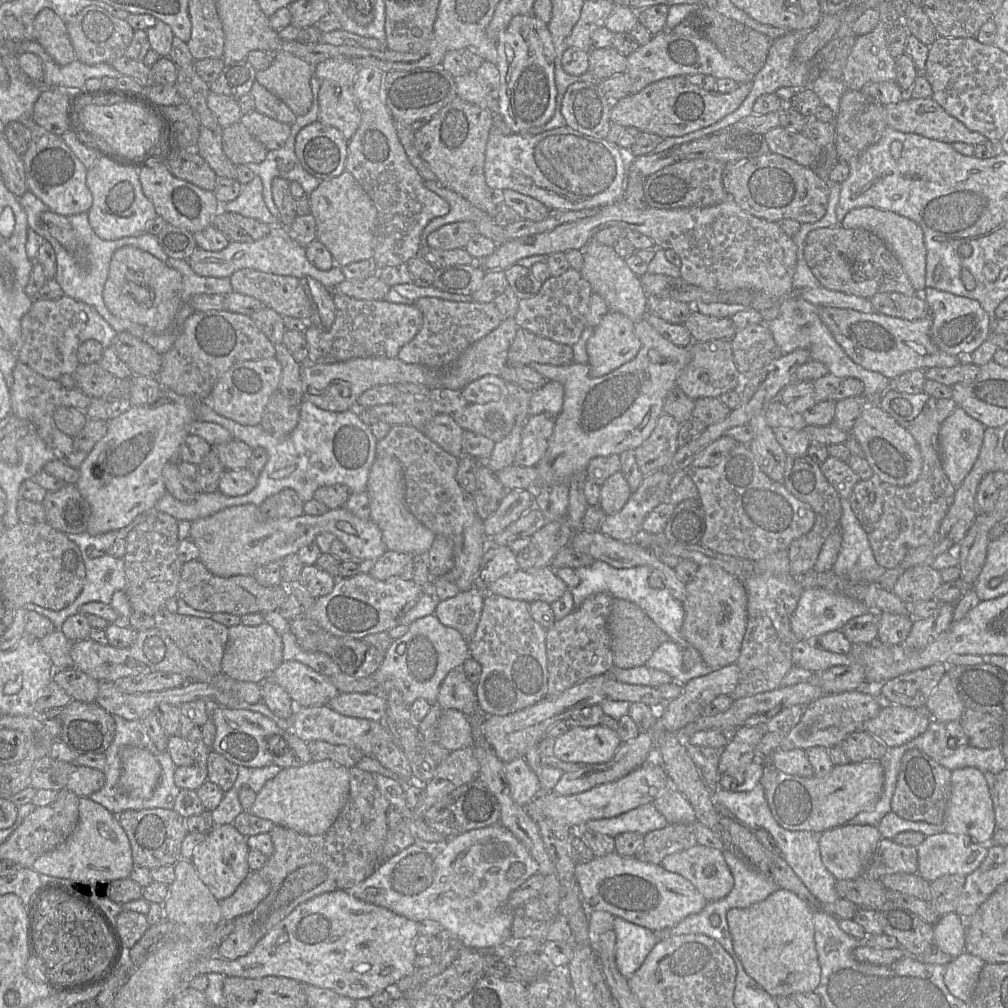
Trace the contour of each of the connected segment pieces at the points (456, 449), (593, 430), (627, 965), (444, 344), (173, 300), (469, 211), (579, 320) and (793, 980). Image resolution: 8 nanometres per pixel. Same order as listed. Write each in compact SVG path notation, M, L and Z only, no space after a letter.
M436 414L422 428L421 431L446 452L460 457L462 449L462 429L451 414Z
M646 317L635 322L635 333L641 342L637 355L604 376L593 377L588 364L574 361L562 366L529 365L547 380L557 381L564 387L563 406L555 417L548 448L535 466L537 488L569 481L574 473L586 470L592 458L636 449L650 436L663 413L668 392L676 385L676 378L691 355L689 347L677 346L665 339Z
M616 916L613 929L616 934L616 965L620 974L628 979L641 967L647 955L657 943L657 938L654 931Z
M421 297L414 301L423 314L423 324L415 337L405 344L397 357L406 363L441 368L453 363L470 345L500 325L504 317L491 302L450 301Z
M125 246L115 251L111 258L103 299L115 317L161 333L171 326L175 318L182 289L182 275L177 270L144 250Z
M424 180L424 185L448 203L449 212L444 216L432 219L426 225L421 233L420 247L426 245L426 239L430 233L445 224L461 221L475 223L481 220L493 220L487 213L476 208L459 194L442 187L437 181Z
M570 268L559 276L543 282L539 292L519 299L514 319L520 328L566 345L574 345L586 328L586 316L593 291L580 271Z
M780 888L763 901L727 912L734 950L746 973L775 998L814 992L820 984L813 912L798 895Z

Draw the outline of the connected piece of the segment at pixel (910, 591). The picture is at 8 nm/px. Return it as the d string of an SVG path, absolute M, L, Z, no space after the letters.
M918 565L904 571L892 588L892 592L906 603L915 603L932 599L936 589L943 583L939 570L930 565Z

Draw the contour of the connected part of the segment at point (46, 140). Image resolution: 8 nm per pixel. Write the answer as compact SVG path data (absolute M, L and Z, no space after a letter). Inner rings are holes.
M33 121L24 124L28 125L31 132L28 149L22 156L28 191L39 198L48 210L59 215L69 217L87 213L93 204L92 194L86 184L88 169L61 136L48 132Z

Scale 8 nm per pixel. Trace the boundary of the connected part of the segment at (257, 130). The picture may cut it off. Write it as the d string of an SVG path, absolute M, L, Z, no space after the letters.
M256 110L242 115L241 123L268 151L281 148L289 138L292 126L276 121Z

